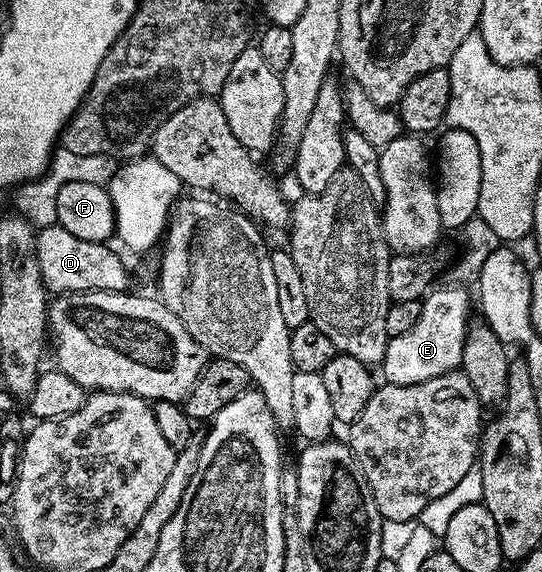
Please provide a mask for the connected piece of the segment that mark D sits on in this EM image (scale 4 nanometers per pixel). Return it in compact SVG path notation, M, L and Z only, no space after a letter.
M59 225L43 227L36 232L37 265L46 288L53 293L71 291L120 291L128 292L129 271L125 263L109 248L108 242L83 241L75 233L67 233Z

